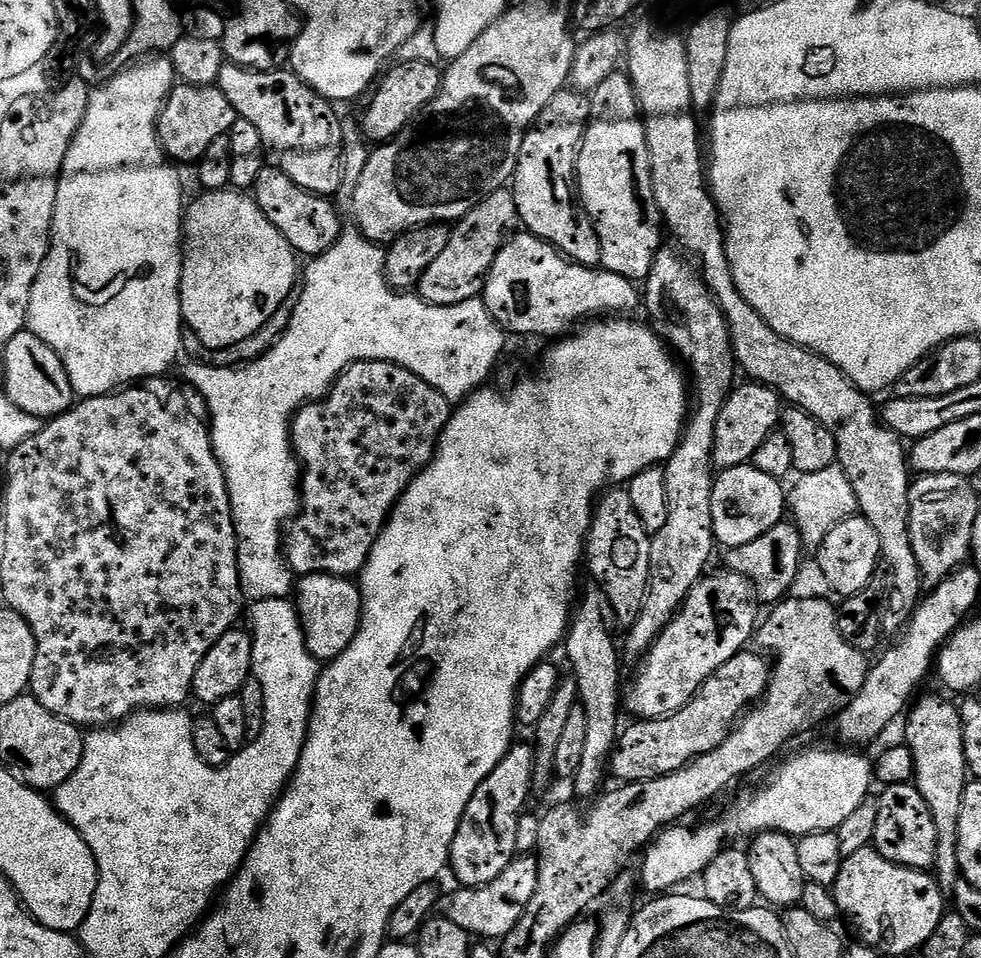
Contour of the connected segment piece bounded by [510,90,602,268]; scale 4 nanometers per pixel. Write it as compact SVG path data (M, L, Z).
M565 90L542 110L540 119L532 125L522 142L520 157L516 163L516 173L510 181L510 190L516 202L516 214L519 223L533 236L542 238L547 244L552 244L559 252L564 253L576 264L585 264L588 268L600 264L602 246L587 212L584 211L579 199L574 198L576 183L576 160L580 156L580 143L584 141L584 130L590 123L590 100L583 92Z

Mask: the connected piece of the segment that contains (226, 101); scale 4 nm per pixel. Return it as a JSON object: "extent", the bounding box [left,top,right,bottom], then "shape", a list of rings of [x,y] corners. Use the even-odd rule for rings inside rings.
{"extent":[156,83,238,165],"shape":[[[177,83],[160,118],[156,122],[156,132],[160,135],[160,145],[164,147],[164,155],[177,165],[195,165],[218,138],[231,132],[234,122],[238,119],[234,106],[230,106],[230,98],[222,94],[219,86],[194,86],[193,84]]]}

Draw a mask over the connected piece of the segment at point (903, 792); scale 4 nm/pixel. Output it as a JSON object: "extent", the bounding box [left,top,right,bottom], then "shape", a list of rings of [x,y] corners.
{"extent":[872,783,938,870],"shape":[[[915,783],[890,784],[883,789],[880,796],[880,809],[876,812],[876,829],[872,836],[876,851],[890,862],[900,864],[903,868],[928,870],[935,865],[938,838],[934,830],[934,818],[926,798],[918,791]]]}

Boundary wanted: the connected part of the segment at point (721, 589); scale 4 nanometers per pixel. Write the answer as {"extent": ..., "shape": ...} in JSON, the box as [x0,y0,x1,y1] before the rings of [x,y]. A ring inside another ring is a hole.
{"extent":[626,570,758,720],"shape":[[[721,570],[721,572],[713,571],[711,574],[705,575],[704,579],[700,580],[694,586],[694,590],[690,590],[690,594],[686,598],[686,602],[681,606],[680,612],[672,619],[670,626],[666,626],[664,633],[657,638],[654,642],[654,646],[648,651],[647,656],[644,657],[642,663],[639,665],[638,671],[640,673],[636,676],[636,681],[632,684],[632,689],[627,689],[626,692],[626,708],[633,712],[633,717],[636,720],[660,720],[663,716],[673,716],[675,712],[682,706],[686,706],[692,701],[694,693],[707,682],[710,677],[717,672],[717,670],[726,662],[730,662],[730,658],[734,658],[740,652],[745,651],[747,640],[753,639],[754,633],[758,628],[758,616],[756,620],[756,604],[758,605],[758,597],[756,595],[756,586],[751,580],[748,580],[742,574],[737,572],[729,572],[727,570]]]}

